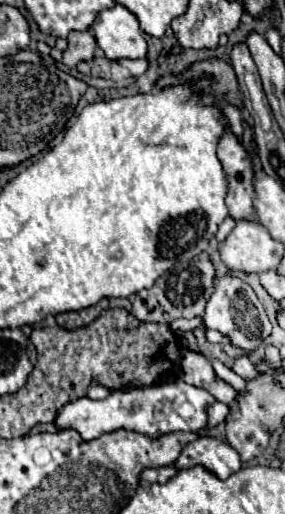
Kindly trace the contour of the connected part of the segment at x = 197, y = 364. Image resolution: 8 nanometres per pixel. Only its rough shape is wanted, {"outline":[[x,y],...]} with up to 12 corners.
{"outline":[[191,351],[181,363],[179,377],[229,403],[237,395],[215,375],[201,353]]}

